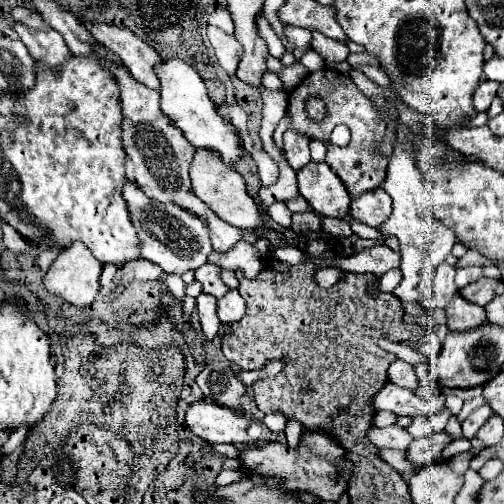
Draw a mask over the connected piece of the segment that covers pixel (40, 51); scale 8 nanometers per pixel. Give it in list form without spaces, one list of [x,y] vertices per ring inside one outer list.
[[[14,24],[16,34],[32,54],[36,62],[48,64],[48,68],[56,68],[72,56],[70,48],[64,44],[64,38],[56,30],[34,30],[24,24]]]

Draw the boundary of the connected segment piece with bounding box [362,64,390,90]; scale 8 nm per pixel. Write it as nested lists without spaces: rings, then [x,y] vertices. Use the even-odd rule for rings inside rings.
[[[364,64],[362,66],[362,72],[370,78],[370,80],[374,80],[378,86],[382,86],[382,88],[390,88],[390,78],[386,76],[386,72],[382,70],[382,68],[378,68],[378,66],[374,66],[374,64]]]

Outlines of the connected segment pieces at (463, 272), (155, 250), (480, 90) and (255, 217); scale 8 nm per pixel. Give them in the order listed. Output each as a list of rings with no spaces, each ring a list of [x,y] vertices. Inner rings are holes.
[[[468,266],[468,268],[458,268],[456,270],[456,286],[462,288],[470,282],[476,282],[482,278],[482,270],[478,266]]]
[[[132,180],[124,184],[124,200],[128,204],[128,214],[132,214],[132,224],[140,240],[142,258],[154,260],[168,274],[196,270],[206,262],[208,254],[212,252],[212,246],[208,238],[208,224],[204,224],[200,216],[184,212],[184,208],[180,208],[178,204],[160,204],[158,200],[144,196],[144,192],[140,192],[138,184]]]
[[[482,80],[482,82],[480,82],[480,86],[478,86],[476,92],[474,92],[474,108],[476,108],[478,112],[484,112],[484,110],[490,108],[490,102],[492,102],[492,98],[496,96],[498,86],[500,86],[500,84],[492,84],[490,80]]]
[[[196,148],[194,150],[194,160],[192,160],[192,166],[190,166],[190,180],[192,180],[194,194],[204,204],[208,204],[212,208],[212,212],[216,212],[218,218],[222,218],[224,222],[238,226],[238,228],[257,228],[259,223],[264,222],[271,230],[282,233],[288,245],[298,245],[299,236],[291,228],[280,226],[269,216],[263,218],[259,215],[252,196],[248,194],[248,188],[246,188],[242,174],[234,166],[224,164],[220,160],[220,156],[216,156],[216,152],[208,152],[208,148]]]

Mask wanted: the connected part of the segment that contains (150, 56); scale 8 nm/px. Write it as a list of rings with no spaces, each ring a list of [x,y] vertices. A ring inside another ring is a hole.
[[[94,24],[88,30],[100,44],[112,48],[112,52],[120,56],[122,64],[128,66],[128,70],[140,84],[152,90],[160,90],[160,78],[154,70],[156,60],[160,60],[160,56],[148,44],[144,44],[144,40],[136,38],[130,30],[116,28],[112,24]]]

